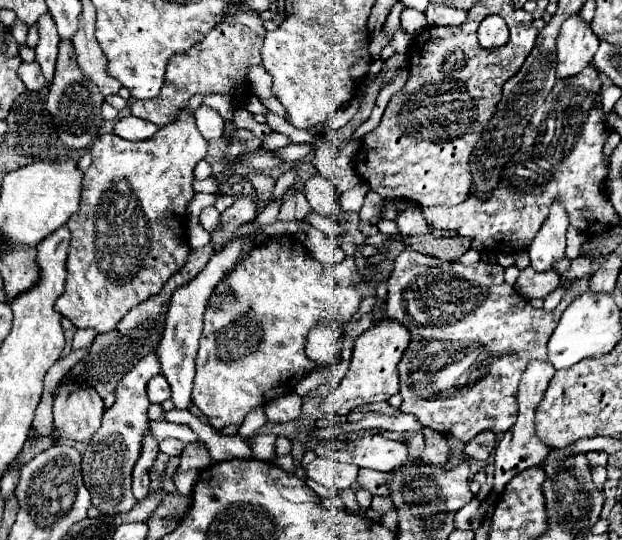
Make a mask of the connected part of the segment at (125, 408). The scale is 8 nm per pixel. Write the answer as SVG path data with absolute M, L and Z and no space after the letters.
M148 353L140 361L140 365L136 365L130 373L124 375L124 379L116 387L116 403L110 409L106 409L100 429L88 441L88 447L82 455L84 483L90 491L92 505L102 515L126 513L136 505L136 499L132 495L132 469L136 457L140 457L140 441L148 431L146 411L150 401L146 395L146 383L158 373L160 373L158 357L156 353Z

